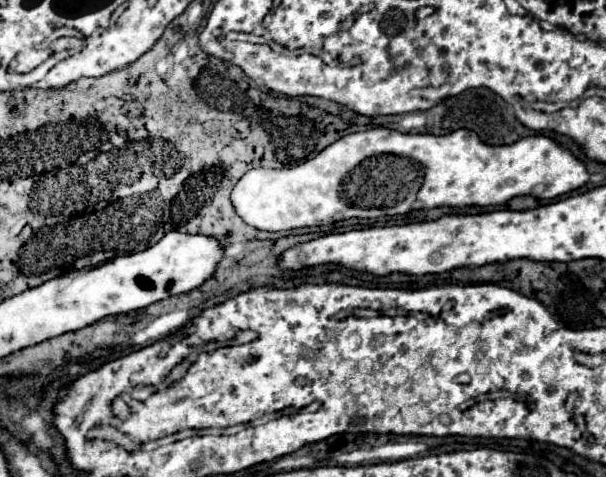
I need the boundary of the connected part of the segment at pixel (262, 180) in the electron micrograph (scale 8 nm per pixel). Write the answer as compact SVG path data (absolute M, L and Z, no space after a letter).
M371 128L357 134L347 134L319 152L315 158L285 170L253 168L233 188L231 202L237 214L259 230L291 230L303 226L333 224L347 218L379 218L405 214L409 210L437 206L495 206L505 204L515 196L533 194L537 198L557 198L579 190L589 182L587 166L545 134L523 136L513 144L491 146L483 144L473 130L455 130L445 136L433 134L403 134L387 128Z

